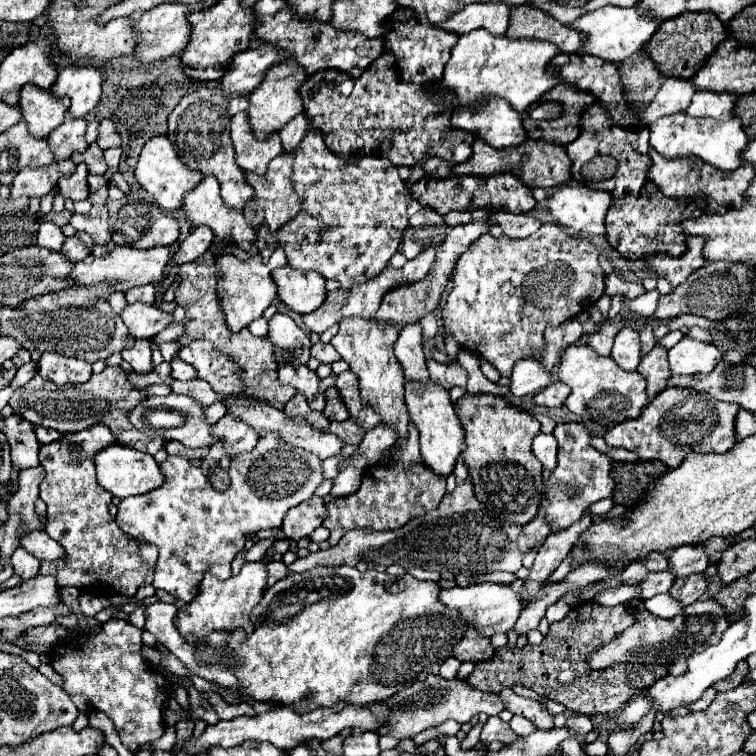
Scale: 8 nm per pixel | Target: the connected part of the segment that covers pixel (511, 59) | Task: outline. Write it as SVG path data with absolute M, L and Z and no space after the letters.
M486 28L472 30L460 36L452 48L452 56L440 80L440 86L450 88L456 94L454 106L474 106L482 96L506 98L518 112L532 106L544 92L562 82L562 78L548 72L550 60L558 54L558 46L552 42L532 38L510 38L506 34L496 36Z

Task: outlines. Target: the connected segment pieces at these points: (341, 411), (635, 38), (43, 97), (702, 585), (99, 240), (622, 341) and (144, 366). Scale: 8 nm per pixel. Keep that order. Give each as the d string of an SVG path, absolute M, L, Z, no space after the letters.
M332 386L326 390L326 408L324 408L324 416L328 420L346 420L348 418L348 410L346 404L340 398L340 392Z
M604 6L604 8L598 8L598 10L586 12L584 16L580 16L570 26L588 36L580 54L594 54L594 56L610 60L610 62L624 62L624 58L628 58L630 54L640 50L648 42L648 38L652 38L652 34L656 34L660 22L662 20L658 20L656 16L650 18L650 16L640 14L638 6L632 6L632 8Z
M26 84L22 88L20 98L22 118L28 124L28 132L36 138L46 138L60 122L64 120L64 112L70 108L68 98L58 98L50 90L36 88L34 84Z
M702 572L688 576L686 582L683 579L677 578L675 583L680 586L684 584L682 590L680 590L680 596L678 596L678 600L684 602L684 606L696 602L706 592L706 588L708 588L708 578Z
M94 206L88 214L74 214L70 224L78 232L92 236L94 244L108 244L112 240L112 230L108 224L108 206Z
M632 328L620 330L614 338L612 358L620 368L636 370L640 364L640 334Z
M132 340L130 346L124 346L122 350L122 358L138 372L138 374L146 374L152 370L152 348L150 348L150 340Z

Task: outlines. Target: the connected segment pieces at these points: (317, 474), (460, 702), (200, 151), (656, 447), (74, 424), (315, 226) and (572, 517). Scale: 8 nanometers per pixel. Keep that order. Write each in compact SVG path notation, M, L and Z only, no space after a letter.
M266 434L260 438L260 444L256 444L252 452L238 454L236 458L232 458L230 468L228 468L230 486L222 492L218 492L210 482L204 480L200 466L192 464L190 460L182 456L168 456L166 462L160 464L160 468L164 470L164 476L166 476L164 486L144 496L124 498L118 504L116 522L132 538L158 546L160 558L156 562L154 588L162 588L184 602L192 602L196 598L204 572L210 572L220 580L228 578L230 562L236 556L236 552L244 550L246 536L256 534L258 530L280 528L284 514L292 506L298 506L300 502L312 498L316 488L324 482L322 460L312 452L304 452L298 446L290 446L288 442L280 438L280 434Z
M428 676L424 682L414 682L412 686L396 692L392 700L396 704L388 716L386 726L392 728L390 734L396 738L412 738L414 734L420 734L422 730L432 726L440 726L446 720L456 720L464 724L480 712L486 712L488 716L498 716L502 710L506 710L506 704L498 694L482 692L460 678L446 680L442 676Z
M202 86L186 94L180 104L168 116L168 138L178 150L184 164L192 170L200 170L202 174L212 174L218 178L222 186L222 198L230 208L242 210L244 204L252 198L254 188L246 182L244 172L236 164L234 146L228 134L230 114L228 114L228 98L216 86Z
M666 388L646 408L640 418L630 418L606 432L608 446L636 452L642 460L662 460L668 468L676 468L690 452L726 452L736 440L738 404L720 402L710 394L690 388Z
M106 366L100 374L94 374L86 384L80 384L80 386L58 388L52 382L48 382L36 374L26 386L14 390L14 394L10 398L10 406L14 408L14 414L26 416L28 422L52 428L60 434L80 432L88 426L104 424L110 428L110 432L114 434L118 444L146 452L146 454L156 454L158 450L164 448L166 440L144 438L144 432L136 430L128 420L132 408L136 404L140 404L144 398L148 398L146 388L132 388L128 374L120 366Z
M310 128L296 148L292 182L302 200L302 208L276 232L270 232L266 226L256 230L256 248L264 260L270 258L276 246L282 246L292 268L316 270L324 278L336 278L342 288L350 288L354 282L366 282L386 268L388 260L398 250L402 234L408 226L408 190L404 188L396 166L388 158L360 156L356 162L350 162L350 158L342 158L324 144L320 130Z
M564 422L558 424L554 430L554 438L558 440L558 466L552 472L548 484L546 484L546 496L542 502L544 516L548 516L548 522L554 522L554 530L568 528L574 524L590 504L608 498L612 494L612 458L598 452L590 440L592 432L580 424L580 422Z

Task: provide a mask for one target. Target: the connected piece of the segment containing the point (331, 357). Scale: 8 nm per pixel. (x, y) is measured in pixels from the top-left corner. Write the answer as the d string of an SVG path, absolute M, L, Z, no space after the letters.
M324 342L312 344L312 356L318 358L320 362L326 362L326 364L332 364L332 362L340 360L340 356L336 354L336 350L330 344L324 344Z

